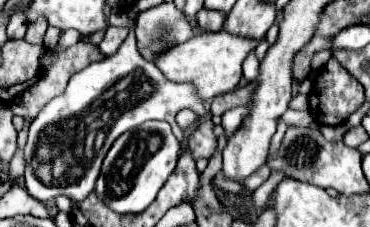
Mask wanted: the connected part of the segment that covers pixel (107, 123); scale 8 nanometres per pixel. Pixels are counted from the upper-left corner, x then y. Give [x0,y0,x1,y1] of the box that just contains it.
[25,29,205,202]

